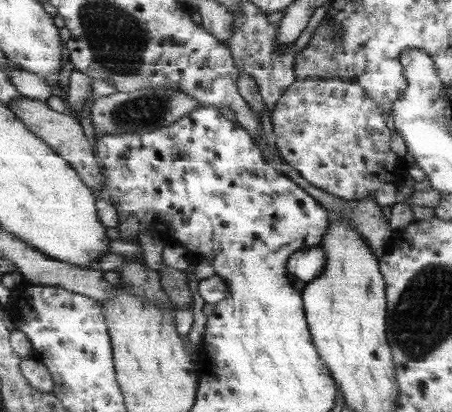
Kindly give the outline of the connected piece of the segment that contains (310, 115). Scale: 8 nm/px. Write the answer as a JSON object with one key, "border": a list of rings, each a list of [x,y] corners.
{"border":[[[316,78],[315,80],[297,80],[288,90],[286,90],[286,94],[278,101],[276,108],[274,108],[274,114],[271,115],[273,126],[272,137],[275,137],[272,141],[274,141],[274,146],[278,149],[283,159],[296,169],[304,179],[318,189],[327,191],[328,193],[347,201],[366,199],[367,197],[374,195],[374,193],[376,193],[382,185],[386,185],[386,183],[388,183],[388,185],[398,185],[399,183],[402,183],[402,177],[408,173],[411,162],[409,158],[401,158],[392,151],[393,125],[384,117],[383,107],[384,105],[376,103],[376,101],[368,95],[364,87],[361,87],[356,83],[350,83],[347,80],[339,78],[326,80],[321,78]]]}

